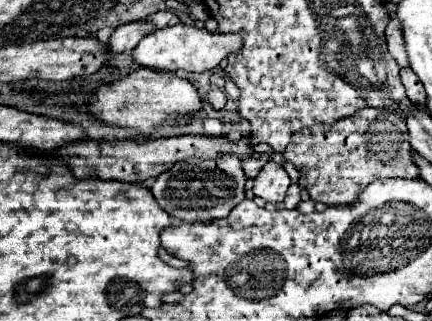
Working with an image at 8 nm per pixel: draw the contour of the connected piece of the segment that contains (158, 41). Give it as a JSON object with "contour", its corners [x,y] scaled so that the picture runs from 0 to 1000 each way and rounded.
{"contour":[[[410,72],[405,84],[363,90],[359,103],[340,109],[326,140],[308,153],[308,184],[326,209],[350,209],[363,221],[428,221],[428,227],[470,227],[484,215],[498,215],[512,190],[521,190],[530,171],[553,165],[563,146],[563,121],[539,103],[488,103],[479,90],[456,90],[447,78]]]}

